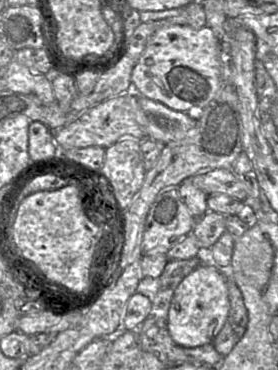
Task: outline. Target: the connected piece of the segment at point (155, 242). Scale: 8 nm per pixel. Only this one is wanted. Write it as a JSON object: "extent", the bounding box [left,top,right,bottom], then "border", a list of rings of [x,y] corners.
{"extent":[142,187,196,254],"border":[[[177,187],[162,189],[145,221],[142,249],[145,254],[165,253],[195,226],[196,218],[179,197]]]}

